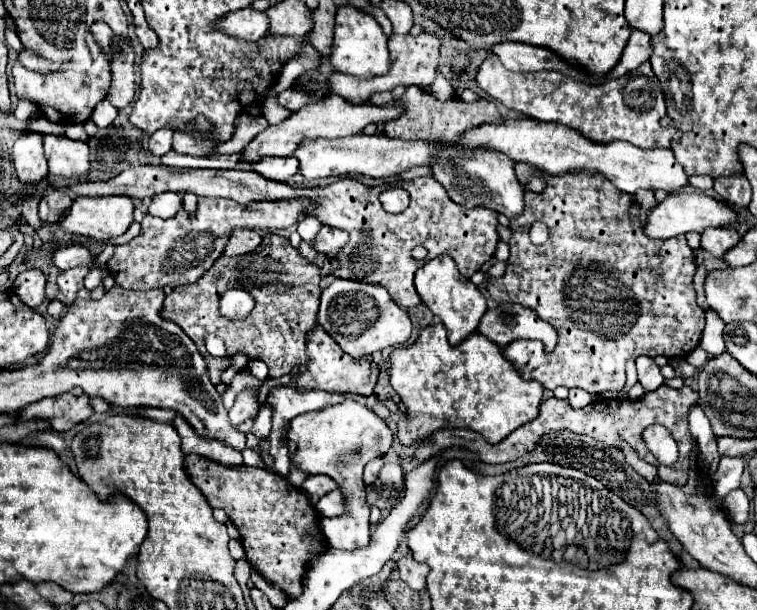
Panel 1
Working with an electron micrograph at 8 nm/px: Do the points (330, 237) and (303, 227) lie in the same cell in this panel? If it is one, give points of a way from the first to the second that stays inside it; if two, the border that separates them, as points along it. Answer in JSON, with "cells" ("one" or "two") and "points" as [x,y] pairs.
{"cells":"two","points":[[313,246],[313,241],[315,237],[317,237],[317,233],[319,233],[319,231],[321,230],[323,224]]}

